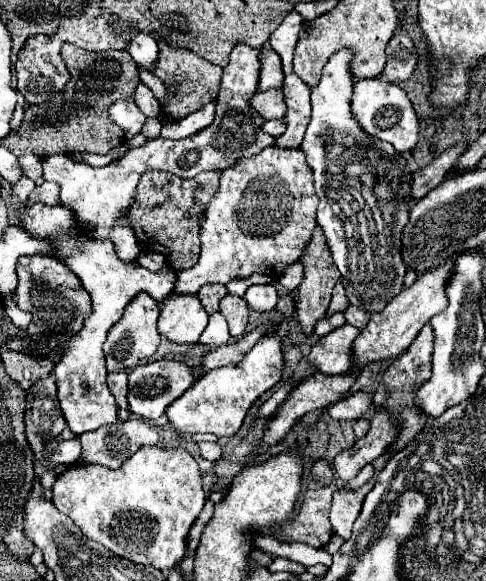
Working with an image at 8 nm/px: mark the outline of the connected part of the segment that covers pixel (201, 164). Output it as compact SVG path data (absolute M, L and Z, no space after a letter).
M242 44L234 46L230 54L230 62L222 72L220 90L216 96L214 122L190 138L182 138L182 140L154 138L140 148L128 150L122 156L122 164L108 164L102 168L74 162L70 156L64 154L44 158L44 178L60 184L60 204L66 204L70 206L72 212L76 212L82 228L94 226L92 236L114 240L118 258L136 260L140 254L140 244L136 240L132 222L122 218L126 218L130 206L134 204L136 186L144 172L166 170L180 178L192 178L206 170L222 172L234 166L238 158L254 156L264 148L274 146L274 138L262 132L260 128L264 120L258 118L258 112L254 112L254 108L250 108L248 104L250 96L258 90L258 68L260 68L258 52L260 50Z

